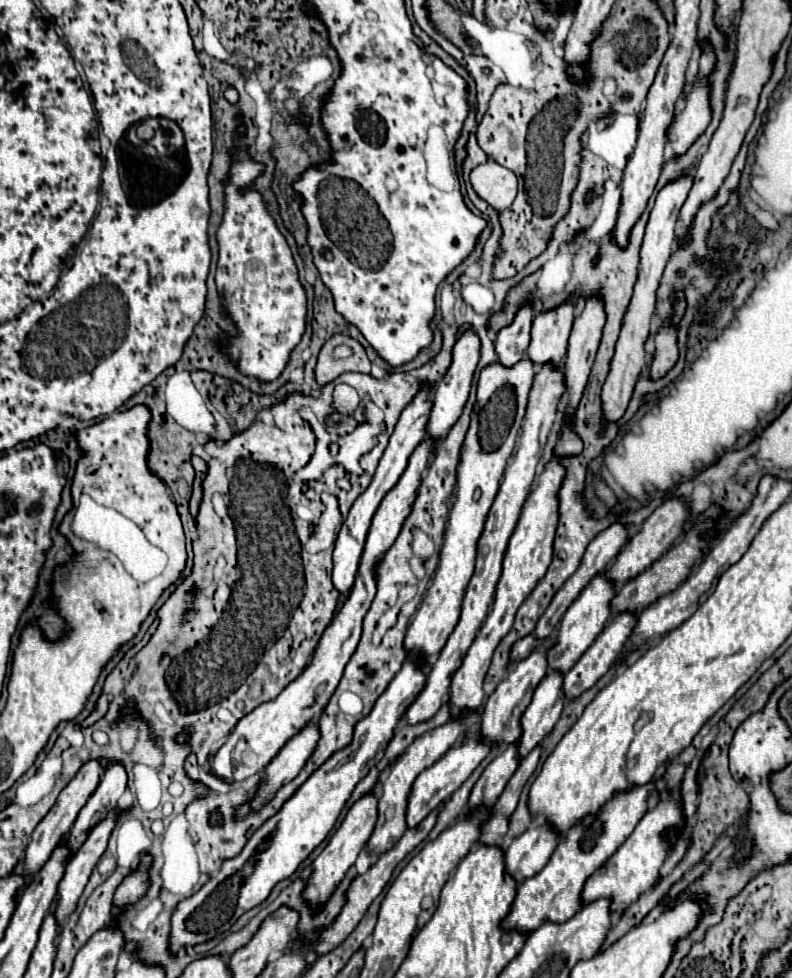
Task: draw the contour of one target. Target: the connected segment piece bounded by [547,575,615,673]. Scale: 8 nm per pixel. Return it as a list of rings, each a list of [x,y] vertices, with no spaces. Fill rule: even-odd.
[[[597,575],[583,591],[581,595],[573,601],[573,605],[567,609],[567,613],[563,615],[563,619],[559,621],[559,627],[555,631],[555,643],[553,647],[549,647],[547,651],[547,667],[559,673],[567,673],[577,659],[585,653],[585,649],[595,641],[595,637],[603,631],[603,627],[607,625],[611,611],[609,611],[609,601],[611,595],[615,593],[615,587],[611,583],[607,583],[605,575]]]

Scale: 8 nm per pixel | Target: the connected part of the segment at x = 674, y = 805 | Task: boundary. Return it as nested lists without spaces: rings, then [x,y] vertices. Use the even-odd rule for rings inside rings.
[[[667,795],[659,799],[655,807],[651,807],[635,831],[627,837],[627,841],[607,859],[605,865],[601,865],[583,885],[581,891],[581,905],[589,905],[597,899],[607,899],[611,903],[611,913],[625,911],[633,901],[637,901],[645,891],[649,891],[657,877],[663,861],[667,859],[667,843],[661,839],[661,833],[665,827],[671,825],[681,825],[683,819],[683,807],[681,801],[675,799],[673,795]]]

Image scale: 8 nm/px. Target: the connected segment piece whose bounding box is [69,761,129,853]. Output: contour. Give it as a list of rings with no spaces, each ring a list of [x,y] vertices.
[[[111,761],[105,767],[105,773],[103,773],[103,779],[101,779],[99,787],[95,789],[95,793],[91,795],[87,805],[81,809],[75,825],[71,827],[69,847],[71,847],[73,853],[81,847],[89,829],[95,823],[99,823],[99,819],[103,819],[103,815],[107,815],[107,811],[113,811],[117,807],[119,797],[127,789],[127,781],[129,781],[129,777],[127,777],[127,771],[125,771],[123,763]]]

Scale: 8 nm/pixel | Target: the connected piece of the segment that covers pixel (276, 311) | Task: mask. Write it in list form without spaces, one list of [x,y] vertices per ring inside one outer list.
[[[241,149],[237,155],[237,161],[231,165],[231,183],[227,183],[227,199],[225,199],[227,209],[225,209],[223,223],[217,231],[219,263],[217,263],[215,283],[221,295],[223,307],[227,309],[229,317],[237,327],[237,335],[227,339],[227,345],[223,347],[223,351],[227,351],[231,357],[237,359],[237,365],[245,375],[259,377],[263,381],[273,381],[279,377],[279,373],[287,365],[291,349],[301,341],[301,335],[305,331],[307,297],[297,279],[297,267],[295,267],[291,249],[285,237],[277,231],[273,219],[269,217],[265,203],[261,201],[261,195],[249,189],[239,193],[239,189],[249,187],[259,173],[261,173],[261,165],[251,161]]]

